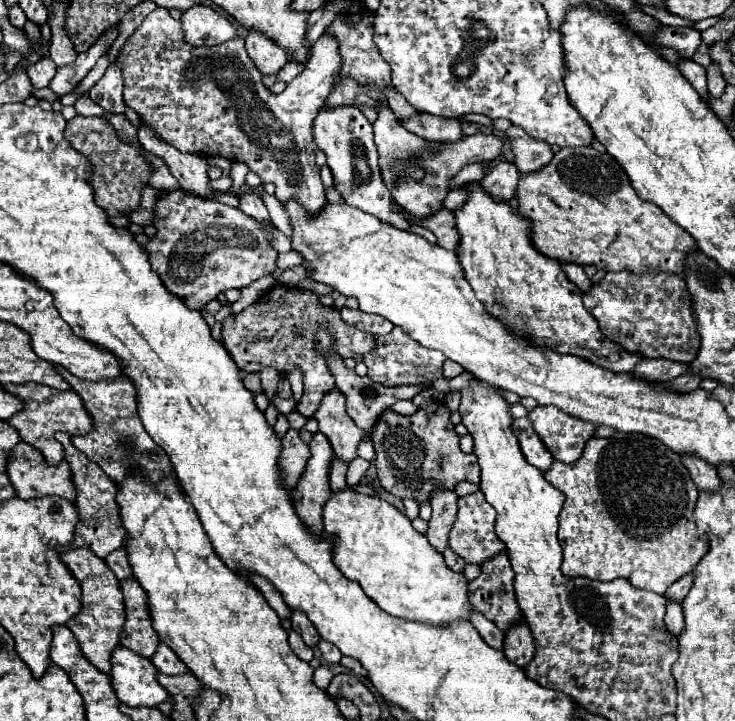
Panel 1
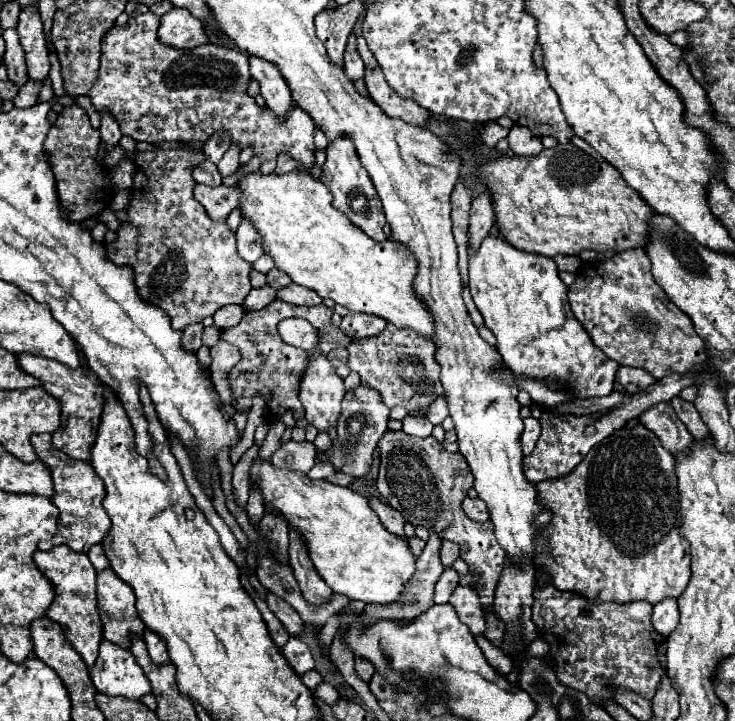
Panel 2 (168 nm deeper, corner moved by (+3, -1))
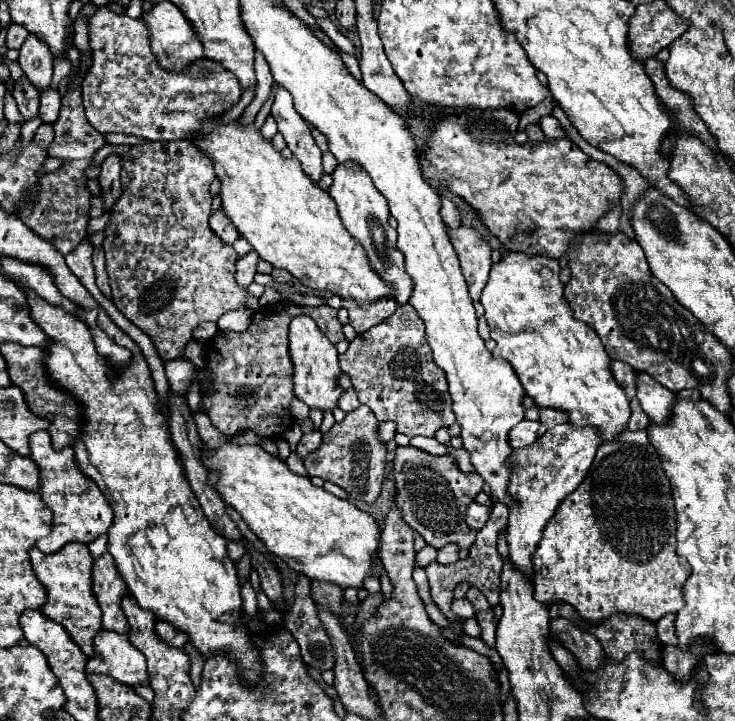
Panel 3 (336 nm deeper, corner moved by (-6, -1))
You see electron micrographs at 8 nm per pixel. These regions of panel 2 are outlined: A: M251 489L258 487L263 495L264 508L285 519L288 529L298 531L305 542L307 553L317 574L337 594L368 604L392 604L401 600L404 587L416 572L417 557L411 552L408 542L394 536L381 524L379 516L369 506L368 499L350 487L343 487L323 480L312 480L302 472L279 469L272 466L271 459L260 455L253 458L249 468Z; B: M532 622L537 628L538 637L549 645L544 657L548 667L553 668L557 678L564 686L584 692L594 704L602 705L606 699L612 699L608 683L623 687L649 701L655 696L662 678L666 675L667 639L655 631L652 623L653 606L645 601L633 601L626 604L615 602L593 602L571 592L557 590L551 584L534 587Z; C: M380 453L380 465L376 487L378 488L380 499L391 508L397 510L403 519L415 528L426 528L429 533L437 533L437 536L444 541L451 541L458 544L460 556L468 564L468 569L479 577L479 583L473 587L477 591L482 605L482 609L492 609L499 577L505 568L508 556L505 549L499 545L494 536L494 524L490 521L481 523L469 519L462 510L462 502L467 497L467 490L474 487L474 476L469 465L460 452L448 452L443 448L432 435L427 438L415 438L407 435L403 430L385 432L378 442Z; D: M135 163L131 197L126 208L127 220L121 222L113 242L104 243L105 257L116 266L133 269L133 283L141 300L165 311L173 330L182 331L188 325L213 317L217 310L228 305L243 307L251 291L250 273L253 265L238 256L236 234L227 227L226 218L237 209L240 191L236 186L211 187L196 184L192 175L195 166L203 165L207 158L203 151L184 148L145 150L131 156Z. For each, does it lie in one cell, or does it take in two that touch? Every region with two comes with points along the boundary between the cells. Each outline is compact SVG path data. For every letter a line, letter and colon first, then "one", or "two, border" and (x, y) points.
A: one
B: one
C: one
D: two, border (196, 184), (193, 187), (193, 196), (204, 208), (204, 211), (212, 219), (225, 221)

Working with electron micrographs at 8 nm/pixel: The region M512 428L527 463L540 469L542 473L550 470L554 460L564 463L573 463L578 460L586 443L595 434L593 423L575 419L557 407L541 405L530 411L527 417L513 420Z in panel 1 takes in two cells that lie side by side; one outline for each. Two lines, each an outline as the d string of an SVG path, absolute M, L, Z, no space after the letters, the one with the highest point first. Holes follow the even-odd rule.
M554 406L535 407L527 419L555 460L573 463L595 434L593 423L575 419Z
M527 417L515 419L512 422L512 428L519 441L522 453L524 453L524 458L527 459L527 463L540 469L542 473L549 471L555 459L544 446L542 440L539 439L530 420Z

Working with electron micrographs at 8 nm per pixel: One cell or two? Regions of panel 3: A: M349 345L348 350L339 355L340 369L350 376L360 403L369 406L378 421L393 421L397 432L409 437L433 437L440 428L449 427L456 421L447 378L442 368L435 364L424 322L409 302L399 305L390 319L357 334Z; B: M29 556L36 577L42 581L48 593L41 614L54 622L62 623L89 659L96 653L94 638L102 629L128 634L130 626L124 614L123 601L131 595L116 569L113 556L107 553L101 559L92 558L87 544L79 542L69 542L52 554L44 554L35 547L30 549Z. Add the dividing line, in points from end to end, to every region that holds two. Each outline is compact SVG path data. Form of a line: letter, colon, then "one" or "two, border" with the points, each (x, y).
A: one
B: two, border (95, 559), (93, 561), (91, 580), (93, 594), (101, 610), (101, 625), (103, 628)

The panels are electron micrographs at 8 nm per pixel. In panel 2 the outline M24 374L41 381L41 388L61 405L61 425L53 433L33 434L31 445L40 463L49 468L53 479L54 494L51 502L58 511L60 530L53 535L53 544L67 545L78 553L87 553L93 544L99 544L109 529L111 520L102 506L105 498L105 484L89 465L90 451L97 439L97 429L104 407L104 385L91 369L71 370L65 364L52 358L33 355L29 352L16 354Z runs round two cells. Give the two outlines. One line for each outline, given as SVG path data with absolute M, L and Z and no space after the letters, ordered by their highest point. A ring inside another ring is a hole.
M29 352L16 354L16 358L24 374L41 381L41 388L61 405L61 425L58 426L56 432L51 433L53 448L65 452L70 459L88 463L94 440L97 439L97 429L100 427L106 385L99 381L91 369L80 367L71 370L57 360L33 355Z
M51 433L33 434L30 441L38 461L49 468L50 477L53 479L54 494L50 500L57 508L60 530L53 535L51 542L67 545L74 552L87 553L93 544L99 544L105 539L111 528L111 520L102 506L105 484L89 463L70 459L65 452L53 448Z

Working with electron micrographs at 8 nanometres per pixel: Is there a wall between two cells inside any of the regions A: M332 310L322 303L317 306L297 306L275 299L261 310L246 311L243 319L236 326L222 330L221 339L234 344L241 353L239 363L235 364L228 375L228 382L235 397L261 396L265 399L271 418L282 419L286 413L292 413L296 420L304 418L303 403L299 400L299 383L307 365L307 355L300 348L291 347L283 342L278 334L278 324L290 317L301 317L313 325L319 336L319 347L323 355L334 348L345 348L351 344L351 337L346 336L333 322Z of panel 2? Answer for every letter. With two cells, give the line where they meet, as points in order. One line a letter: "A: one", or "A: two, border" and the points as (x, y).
A: one

